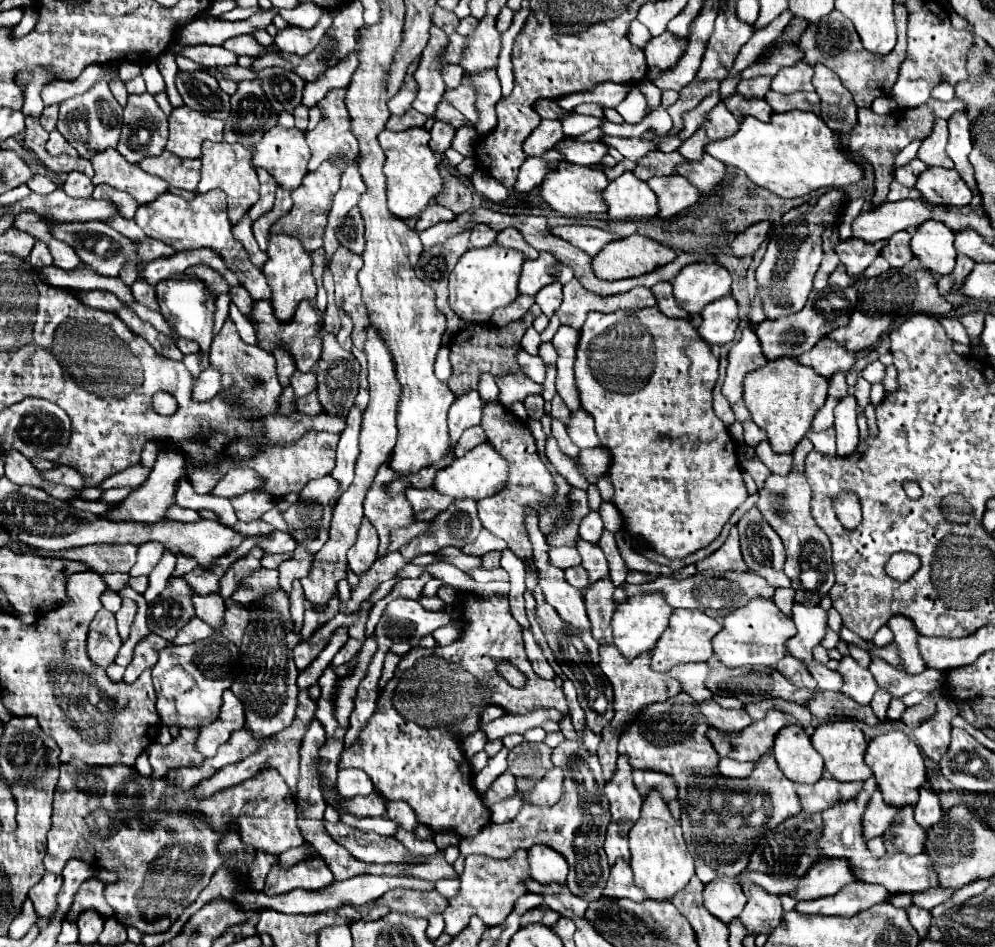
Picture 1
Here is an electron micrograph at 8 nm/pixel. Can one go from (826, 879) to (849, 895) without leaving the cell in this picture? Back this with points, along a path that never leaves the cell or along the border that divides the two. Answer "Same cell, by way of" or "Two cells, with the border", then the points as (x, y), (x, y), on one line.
Two cells, with the border (797, 903), (799, 901), (807, 901), (807, 899), (833, 896), (842, 890), (844, 886), (857, 881)

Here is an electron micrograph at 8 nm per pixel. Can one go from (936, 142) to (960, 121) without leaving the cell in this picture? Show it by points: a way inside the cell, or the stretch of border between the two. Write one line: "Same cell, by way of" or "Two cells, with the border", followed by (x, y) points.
Two cells, with the border (947, 121), (949, 128), (949, 138), (946, 146), (946, 154), (948, 154), (948, 156), (952, 159), (953, 169)

